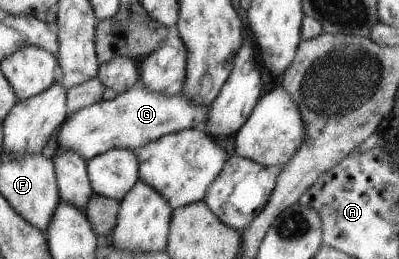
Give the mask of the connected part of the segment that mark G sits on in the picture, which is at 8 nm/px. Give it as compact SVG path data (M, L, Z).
M137 84L111 100L102 99L66 117L52 144L65 151L75 151L85 162L115 147L136 151L163 135L187 128L201 128L209 115L209 106L191 105L191 101L187 101L181 93L161 95Z

